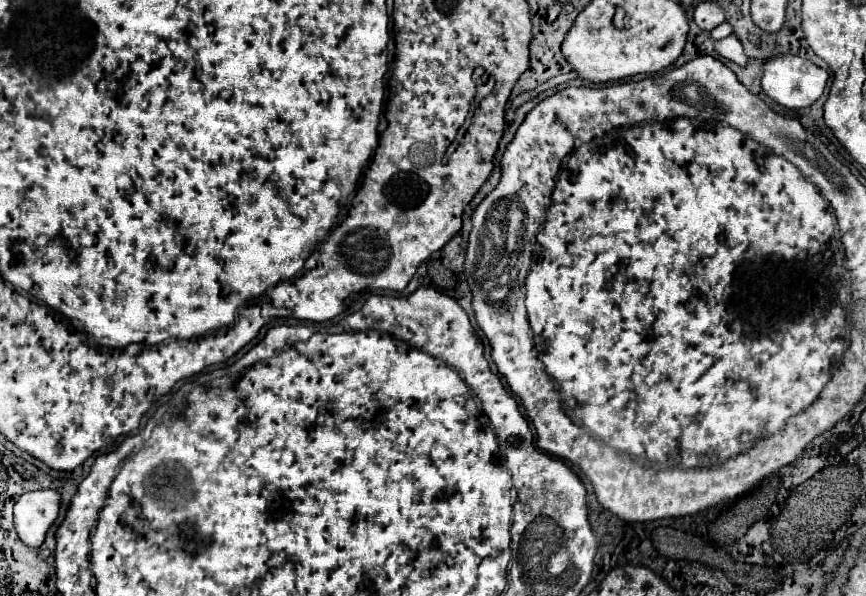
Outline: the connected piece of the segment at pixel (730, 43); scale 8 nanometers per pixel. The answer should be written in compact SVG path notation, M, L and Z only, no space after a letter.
M731 34L725 39L716 41L715 51L739 66L745 67L748 64L748 58L744 53L742 43L734 34Z

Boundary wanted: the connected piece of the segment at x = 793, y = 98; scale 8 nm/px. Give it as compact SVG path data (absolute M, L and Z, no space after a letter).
M777 55L777 57L769 57L763 63L763 91L777 103L781 103L787 109L803 109L813 105L825 91L825 83L827 83L829 75L827 71L823 71L821 67L817 67L815 63L795 57L795 55Z

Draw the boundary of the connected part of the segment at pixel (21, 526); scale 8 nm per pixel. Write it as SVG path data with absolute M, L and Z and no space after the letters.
M55 489L29 491L15 503L15 527L29 547L39 547L45 539L47 529L59 515L61 495Z

